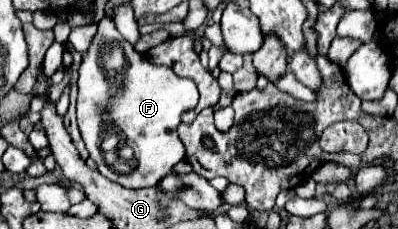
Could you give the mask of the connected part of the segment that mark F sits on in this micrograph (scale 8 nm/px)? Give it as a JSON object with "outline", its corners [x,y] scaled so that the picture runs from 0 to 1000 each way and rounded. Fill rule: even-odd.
{"outline":[[[256,83],[246,109],[246,144],[216,223],[206,284],[196,301],[201,336],[193,349],[191,511],[206,607],[236,694],[246,747],[276,782],[302,799],[322,825],[357,825],[357,817],[392,817],[432,729],[462,694],[467,651],[442,590],[442,555],[452,546],[452,502],[462,476],[477,476],[497,450],[492,362],[482,345],[447,336],[427,293],[397,293],[377,275],[362,240],[342,231],[337,205],[291,135],[281,83]],[[302,214],[317,258],[317,319],[307,345],[307,406],[296,380],[276,371],[271,354],[271,293],[261,284],[261,249],[276,249],[281,223]],[[286,546],[307,572],[317,633],[337,659],[337,721],[342,729],[302,729],[302,703],[261,703],[256,651],[256,581]]]}

